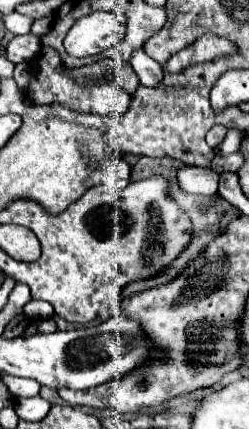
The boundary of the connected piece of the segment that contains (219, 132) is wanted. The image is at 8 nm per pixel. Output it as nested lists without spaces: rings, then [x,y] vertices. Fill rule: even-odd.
[[[213,126],[213,128],[207,132],[207,144],[209,144],[211,148],[215,148],[219,142],[223,142],[225,132],[227,132],[225,126]]]

